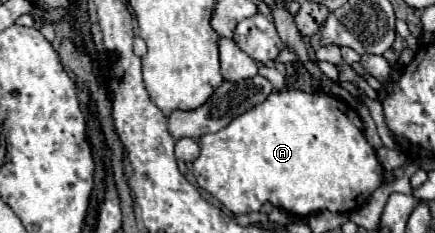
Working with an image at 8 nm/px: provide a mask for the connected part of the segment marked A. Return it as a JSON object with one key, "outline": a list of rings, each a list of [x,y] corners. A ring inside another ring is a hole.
{"outline":[[[274,91],[262,105],[246,111],[228,127],[204,135],[200,145],[202,151],[194,161],[194,177],[202,189],[212,193],[232,213],[258,211],[268,201],[298,217],[322,209],[348,213],[362,207],[382,185],[382,167],[374,147],[366,141],[360,115],[344,101],[324,93]]]}

